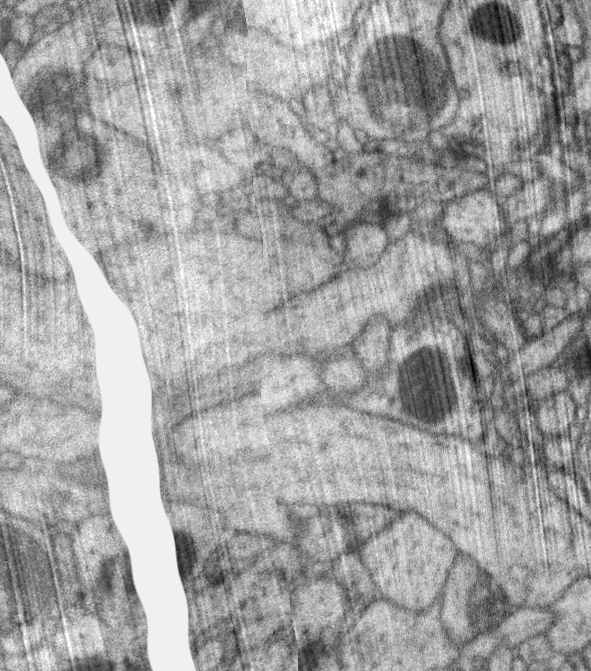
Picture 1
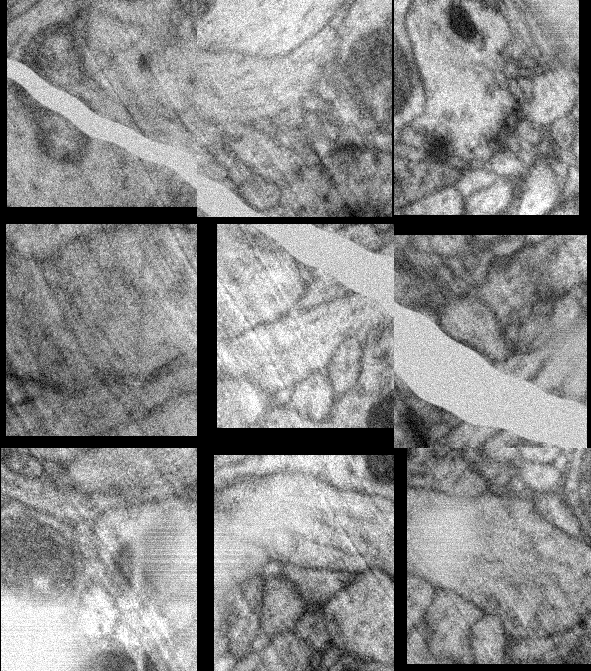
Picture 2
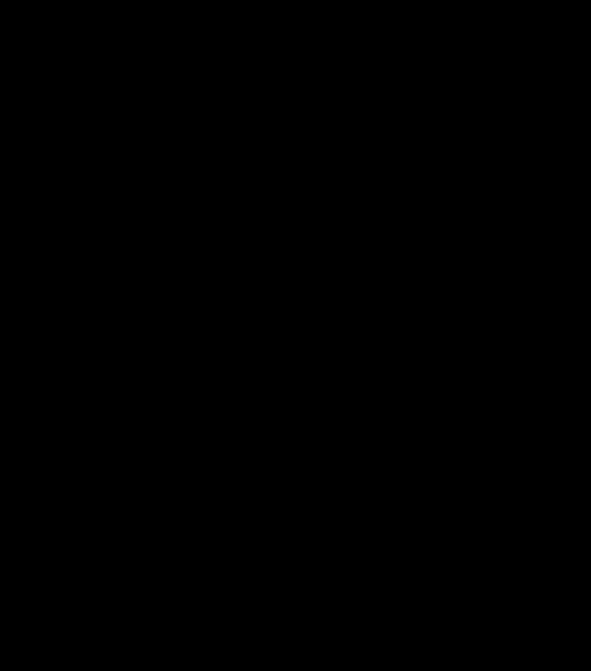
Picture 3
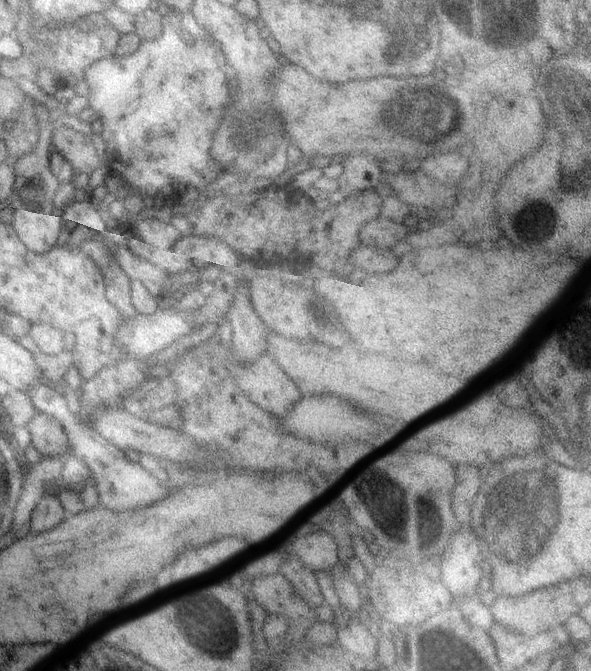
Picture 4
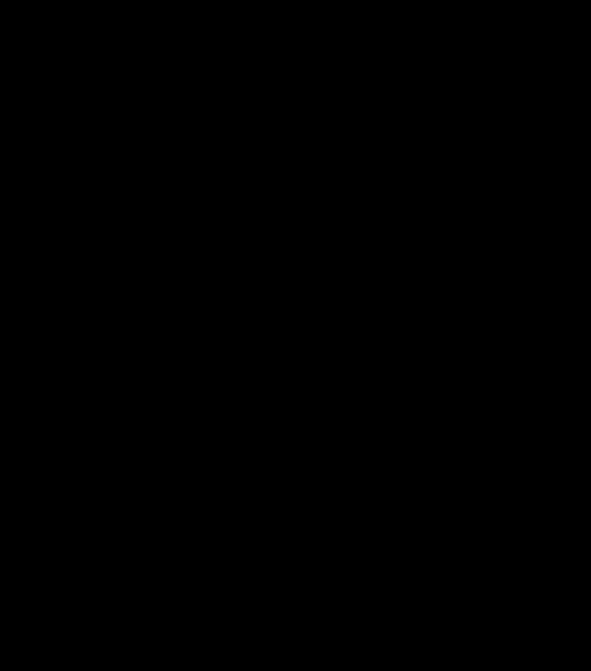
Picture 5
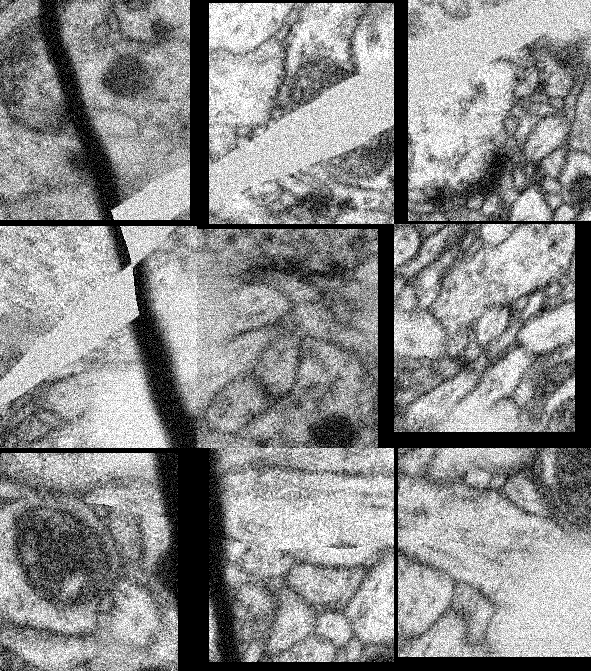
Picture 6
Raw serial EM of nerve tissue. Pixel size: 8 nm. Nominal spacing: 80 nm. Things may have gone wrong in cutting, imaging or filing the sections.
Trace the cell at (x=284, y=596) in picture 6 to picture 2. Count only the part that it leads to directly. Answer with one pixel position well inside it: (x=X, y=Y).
(x=283, y=606)

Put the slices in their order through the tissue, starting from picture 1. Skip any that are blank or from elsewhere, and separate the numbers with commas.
1, 2, 6, 4

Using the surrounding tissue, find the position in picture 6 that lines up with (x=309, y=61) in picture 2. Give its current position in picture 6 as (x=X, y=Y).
(x=252, y=74)

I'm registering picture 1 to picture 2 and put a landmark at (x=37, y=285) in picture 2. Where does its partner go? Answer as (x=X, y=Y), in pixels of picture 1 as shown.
(x=35, y=295)

